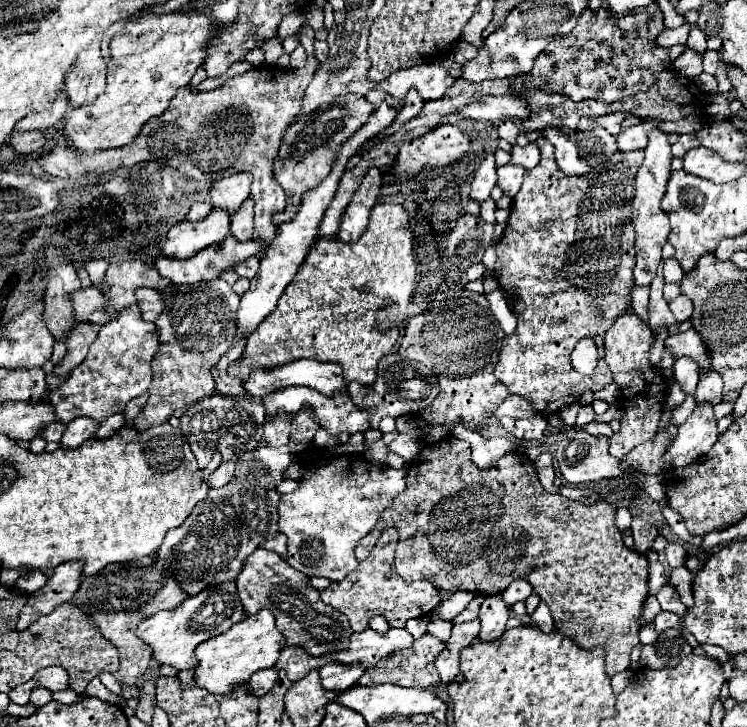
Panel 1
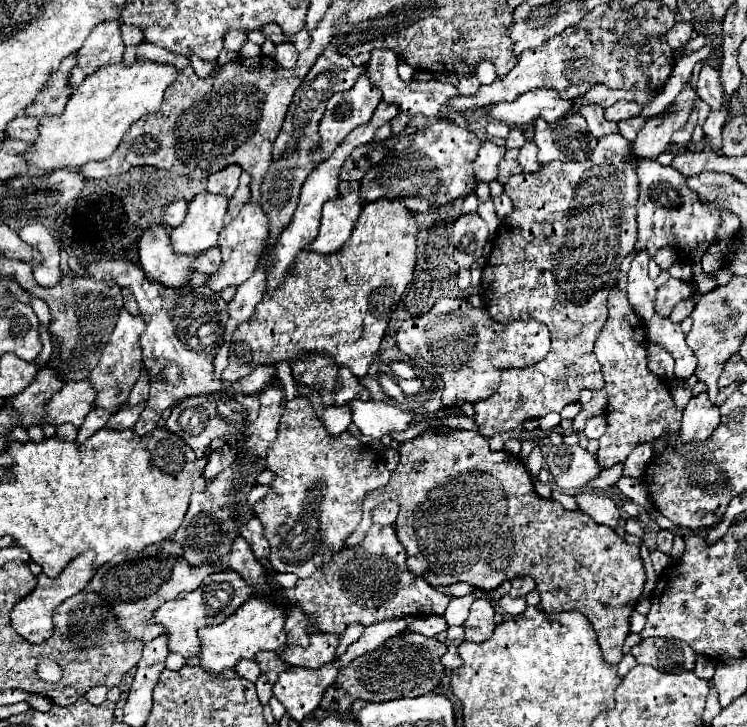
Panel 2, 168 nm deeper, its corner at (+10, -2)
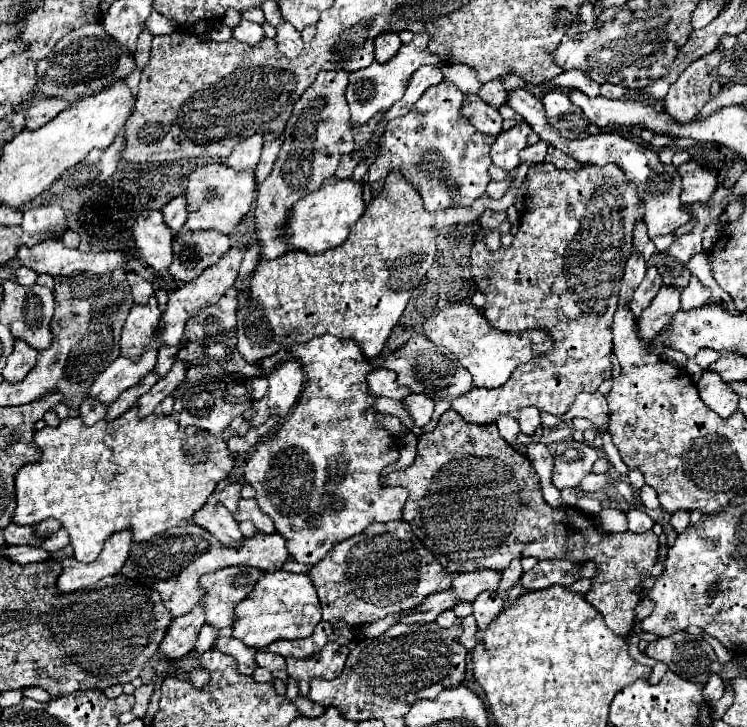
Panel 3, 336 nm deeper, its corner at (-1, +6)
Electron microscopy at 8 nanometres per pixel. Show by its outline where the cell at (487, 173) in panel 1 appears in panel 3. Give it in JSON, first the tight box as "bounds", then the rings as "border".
{"bounds":[491,120,531,170],"border":[[[523,120],[517,122],[517,126],[513,126],[511,130],[505,130],[501,136],[497,136],[493,150],[491,150],[491,158],[493,164],[501,166],[503,170],[513,170],[519,166],[519,150],[523,150],[527,146],[527,136],[531,132],[531,126]]]}

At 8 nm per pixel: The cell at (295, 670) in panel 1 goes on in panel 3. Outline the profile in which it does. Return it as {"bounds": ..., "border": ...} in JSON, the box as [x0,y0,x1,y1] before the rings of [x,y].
{"bounds":[255,652,285,672],"border":[[[257,652],[255,662],[257,662],[257,666],[263,666],[271,672],[285,668],[285,658],[279,656],[279,654],[271,654],[271,652]]]}

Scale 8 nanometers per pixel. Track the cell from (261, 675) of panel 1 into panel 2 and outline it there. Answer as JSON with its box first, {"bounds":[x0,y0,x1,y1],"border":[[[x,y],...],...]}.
{"bounds":[234,660,260,682],"border":[[[240,660],[240,664],[236,664],[234,668],[242,678],[250,680],[250,682],[256,682],[260,678],[260,666],[254,662],[254,660]]]}

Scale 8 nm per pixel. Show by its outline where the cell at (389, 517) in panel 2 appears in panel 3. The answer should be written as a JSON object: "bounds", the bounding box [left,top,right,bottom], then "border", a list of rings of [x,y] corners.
{"bounds":[243,336,407,564],"border":[[[317,336],[315,340],[309,340],[309,342],[303,342],[303,344],[297,344],[293,346],[293,356],[303,364],[303,370],[305,370],[305,384],[303,384],[303,392],[299,394],[299,400],[295,404],[295,408],[291,410],[291,414],[285,418],[285,422],[277,428],[277,432],[273,432],[269,438],[263,438],[255,450],[251,452],[251,456],[247,458],[245,462],[245,470],[243,470],[243,478],[245,482],[255,488],[255,500],[259,502],[259,508],[271,516],[271,520],[275,522],[275,528],[279,534],[283,534],[283,538],[287,540],[287,550],[291,552],[293,560],[295,562],[301,562],[301,564],[317,564],[325,558],[325,554],[339,542],[363,532],[371,522],[389,522],[402,518],[403,504],[405,504],[405,498],[407,498],[407,492],[403,488],[396,487],[383,487],[379,484],[379,476],[381,476],[381,470],[385,466],[391,466],[399,460],[399,440],[389,432],[385,430],[379,422],[377,422],[377,410],[373,408],[375,406],[375,400],[377,396],[373,396],[369,392],[369,386],[367,386],[367,374],[373,370],[373,364],[363,356],[361,348],[355,344],[355,340],[339,340],[335,336]]]}

